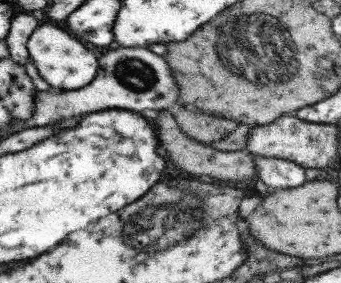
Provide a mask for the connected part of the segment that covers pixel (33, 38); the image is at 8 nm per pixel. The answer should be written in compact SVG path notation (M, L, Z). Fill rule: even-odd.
M41 20L26 40L26 49L42 81L49 85L50 90L56 92L77 90L88 85L94 79L98 69L96 57L85 47L84 43L68 35L56 22Z

